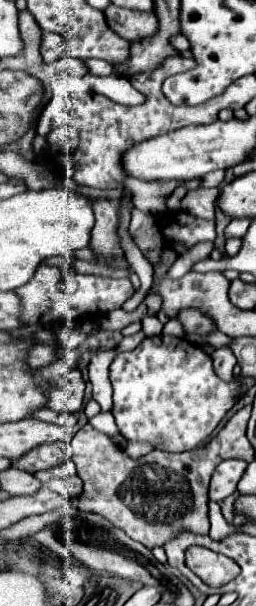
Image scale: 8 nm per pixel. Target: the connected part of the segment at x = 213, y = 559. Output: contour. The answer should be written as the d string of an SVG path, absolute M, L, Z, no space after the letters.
M193 547L187 551L187 565L209 587L221 587L239 573L235 561L203 547Z

